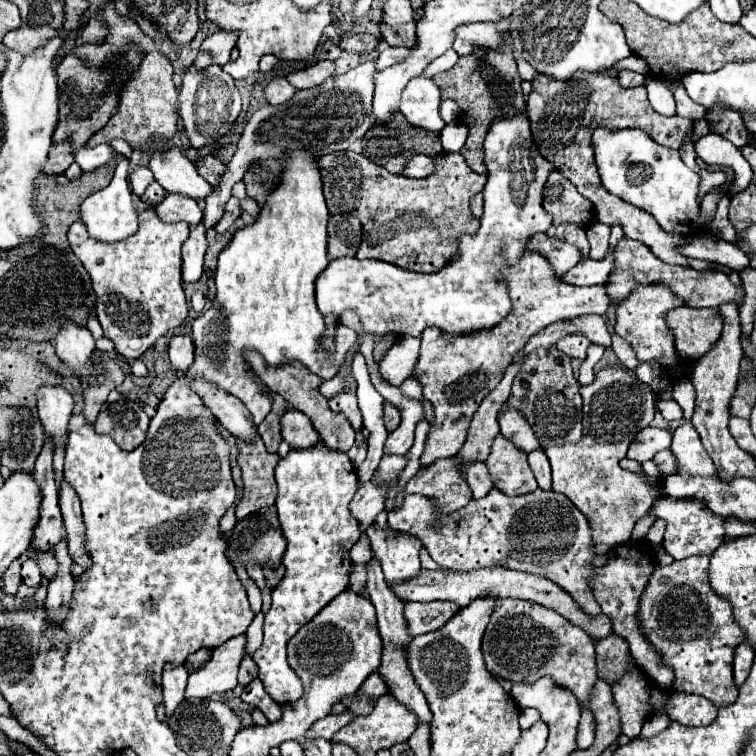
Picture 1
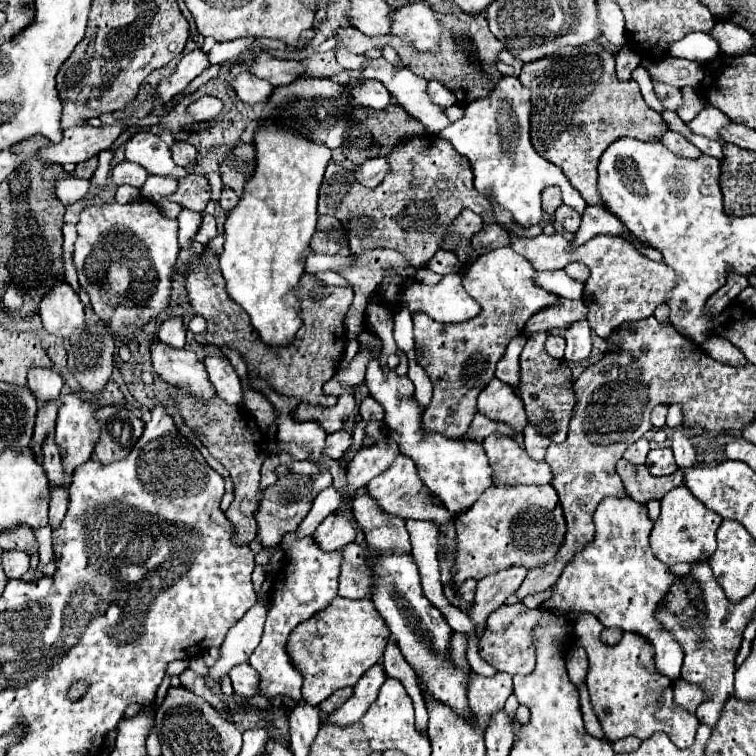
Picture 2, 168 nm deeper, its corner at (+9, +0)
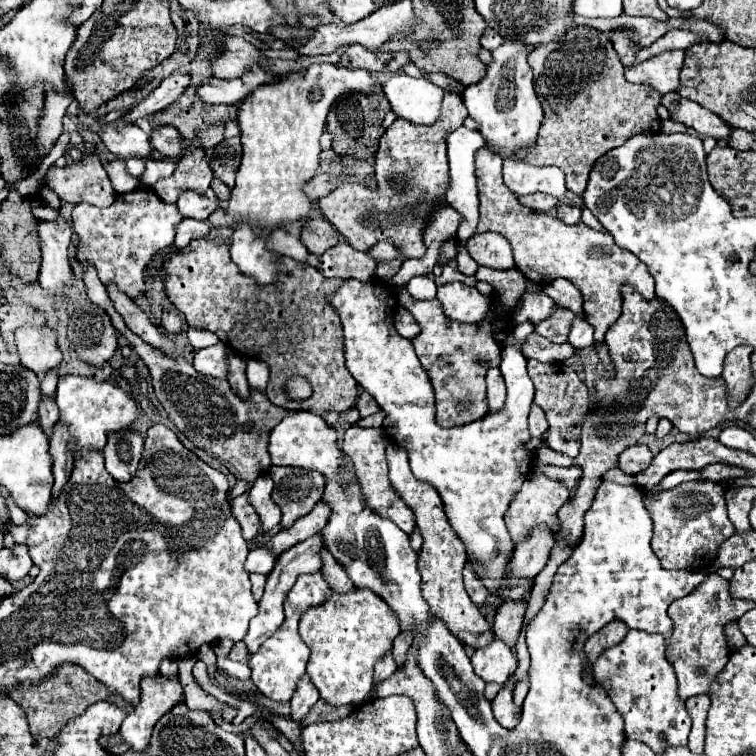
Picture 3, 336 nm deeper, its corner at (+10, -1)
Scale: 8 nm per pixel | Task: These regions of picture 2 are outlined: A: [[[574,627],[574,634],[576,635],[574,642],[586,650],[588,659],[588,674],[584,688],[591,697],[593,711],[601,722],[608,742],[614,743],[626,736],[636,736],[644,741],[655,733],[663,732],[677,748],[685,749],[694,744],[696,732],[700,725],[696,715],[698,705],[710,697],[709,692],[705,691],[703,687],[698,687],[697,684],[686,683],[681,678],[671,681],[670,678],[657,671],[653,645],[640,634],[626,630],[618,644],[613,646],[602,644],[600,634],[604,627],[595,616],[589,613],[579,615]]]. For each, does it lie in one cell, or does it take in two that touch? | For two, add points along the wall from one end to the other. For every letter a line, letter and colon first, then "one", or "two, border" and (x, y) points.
A: two, border (674, 681), (672, 683), (673, 701), (686, 711), (695, 713)

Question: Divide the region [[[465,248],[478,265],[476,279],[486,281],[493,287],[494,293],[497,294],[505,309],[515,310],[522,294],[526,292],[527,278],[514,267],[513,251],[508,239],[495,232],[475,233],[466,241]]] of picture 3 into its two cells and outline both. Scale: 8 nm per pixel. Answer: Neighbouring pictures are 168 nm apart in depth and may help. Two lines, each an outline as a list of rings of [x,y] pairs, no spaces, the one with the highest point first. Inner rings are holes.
[[[475,233],[466,241],[465,248],[478,266],[494,270],[508,270],[515,266],[511,245],[500,233]]]
[[[483,265],[478,266],[476,279],[486,281],[497,294],[505,309],[515,310],[522,294],[526,292],[526,276],[513,267],[508,270],[494,270]]]

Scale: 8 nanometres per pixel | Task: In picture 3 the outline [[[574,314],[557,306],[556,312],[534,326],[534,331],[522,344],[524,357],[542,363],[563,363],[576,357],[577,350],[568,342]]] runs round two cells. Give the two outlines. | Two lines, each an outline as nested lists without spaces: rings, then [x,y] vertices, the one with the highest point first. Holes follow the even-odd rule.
[[[557,306],[556,312],[548,317],[548,320],[541,321],[534,326],[533,333],[542,336],[553,343],[568,342],[568,335],[574,314],[570,309]]]
[[[533,333],[522,344],[524,357],[536,359],[542,363],[563,363],[576,357],[577,350],[571,343],[553,343],[548,339]]]

